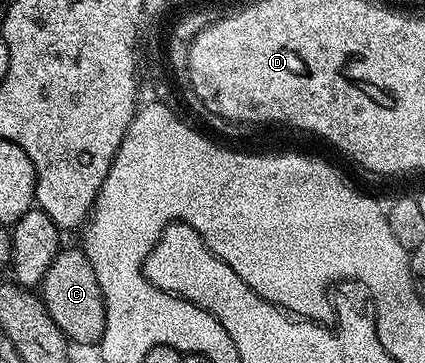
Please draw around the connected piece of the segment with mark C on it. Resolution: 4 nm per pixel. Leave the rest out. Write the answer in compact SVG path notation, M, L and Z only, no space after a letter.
M63 248L52 260L48 272L40 283L40 297L48 308L48 314L64 332L71 343L79 342L82 346L101 343L106 323L106 305L100 288L100 280L96 280L96 272L92 272L92 264L88 260L85 249L69 250Z

